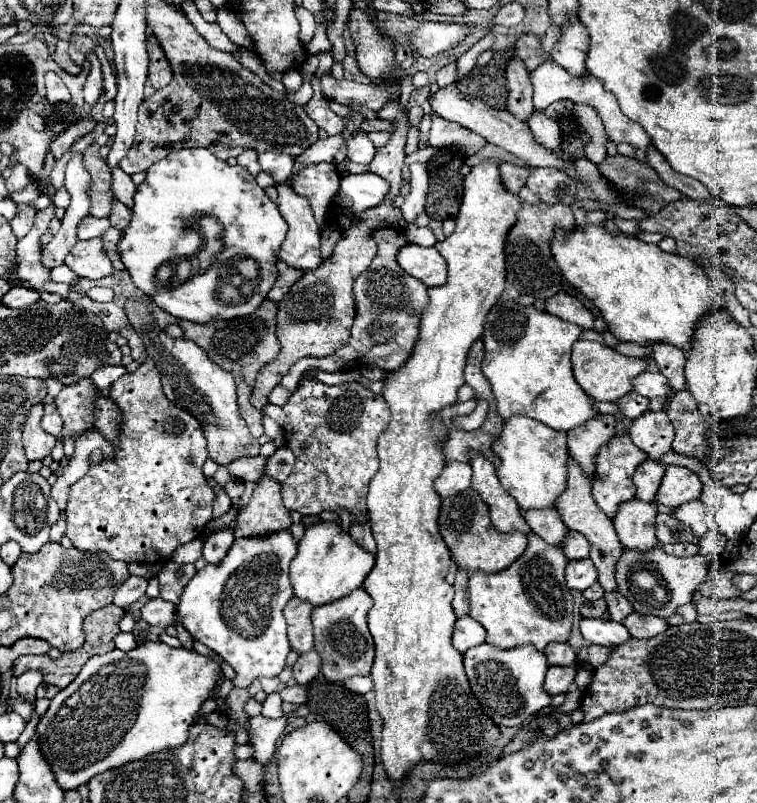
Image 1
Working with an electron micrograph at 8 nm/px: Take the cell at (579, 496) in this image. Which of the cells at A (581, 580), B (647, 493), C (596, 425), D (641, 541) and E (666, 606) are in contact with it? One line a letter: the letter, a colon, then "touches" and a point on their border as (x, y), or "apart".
A: touches (594, 568)
B: apart
C: touches (581, 469)
D: touches (617, 535)
E: touches (615, 570)

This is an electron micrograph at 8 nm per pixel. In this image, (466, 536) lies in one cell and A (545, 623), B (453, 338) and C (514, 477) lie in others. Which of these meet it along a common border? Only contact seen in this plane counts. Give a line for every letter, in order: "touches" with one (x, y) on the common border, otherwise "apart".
A: touches (506, 567)
B: touches (442, 537)
C: apart

